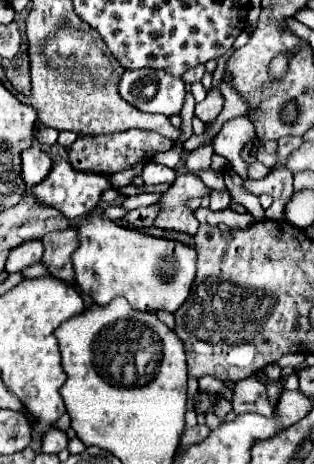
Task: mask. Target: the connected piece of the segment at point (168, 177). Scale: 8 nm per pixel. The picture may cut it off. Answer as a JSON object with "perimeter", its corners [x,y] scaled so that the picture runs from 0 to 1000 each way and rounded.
{"perimeter":[[[475,349],[455,371],[449,371],[449,384],[468,401],[494,401],[494,397],[545,397],[557,388],[557,366],[551,362],[532,362],[519,353],[494,353],[494,349]]]}

